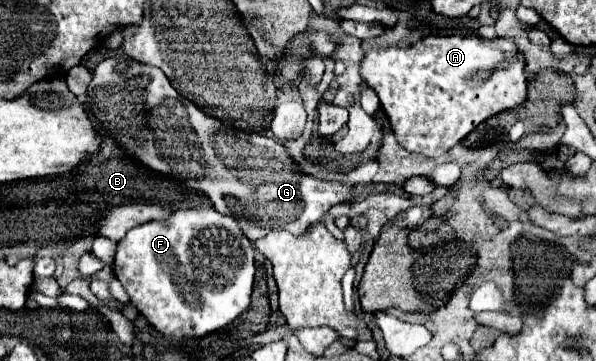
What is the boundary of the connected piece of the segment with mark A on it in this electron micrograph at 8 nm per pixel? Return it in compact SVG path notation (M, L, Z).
M426 36L408 48L372 50L362 62L362 78L376 90L396 142L426 158L442 156L480 122L528 98L526 58L510 38Z

